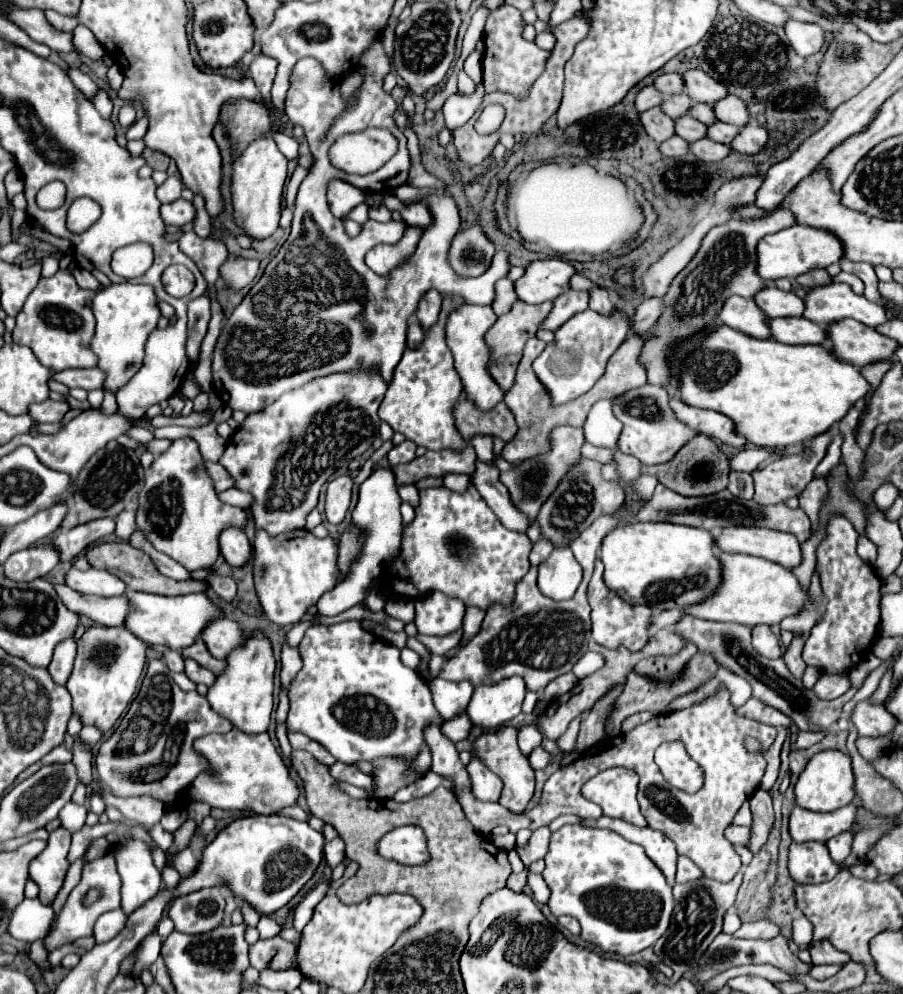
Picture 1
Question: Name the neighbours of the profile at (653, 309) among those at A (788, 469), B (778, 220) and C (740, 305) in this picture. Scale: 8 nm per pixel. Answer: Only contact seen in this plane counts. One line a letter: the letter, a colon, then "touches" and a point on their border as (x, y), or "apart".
A: apart
B: touches (660, 314)
C: apart

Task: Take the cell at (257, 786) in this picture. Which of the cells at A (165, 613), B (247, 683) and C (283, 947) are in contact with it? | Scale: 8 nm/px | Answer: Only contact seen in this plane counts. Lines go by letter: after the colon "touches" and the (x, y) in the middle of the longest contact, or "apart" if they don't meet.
A: apart
B: touches (248, 732)
C: apart

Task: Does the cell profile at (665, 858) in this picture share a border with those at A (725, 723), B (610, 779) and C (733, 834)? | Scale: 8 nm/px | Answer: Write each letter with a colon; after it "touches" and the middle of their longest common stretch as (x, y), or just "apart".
A: touches (666, 835)
B: touches (625, 820)
C: apart

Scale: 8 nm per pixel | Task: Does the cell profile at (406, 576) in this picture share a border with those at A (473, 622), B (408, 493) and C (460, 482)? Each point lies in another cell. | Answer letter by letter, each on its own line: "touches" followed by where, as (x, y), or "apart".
A: touches (476, 607)
B: touches (418, 499)
C: touches (457, 490)

